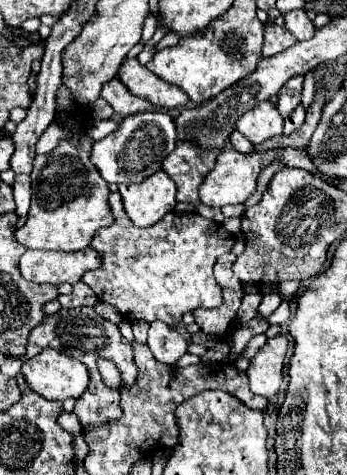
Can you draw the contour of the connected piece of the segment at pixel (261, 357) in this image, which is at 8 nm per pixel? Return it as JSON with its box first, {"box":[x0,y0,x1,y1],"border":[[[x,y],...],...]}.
{"box":[247,335,287,399],"border":[[[283,335],[267,339],[265,347],[259,349],[259,353],[251,359],[247,369],[253,393],[263,395],[267,399],[277,395],[279,385],[283,381],[285,353],[287,353],[287,339]]]}

